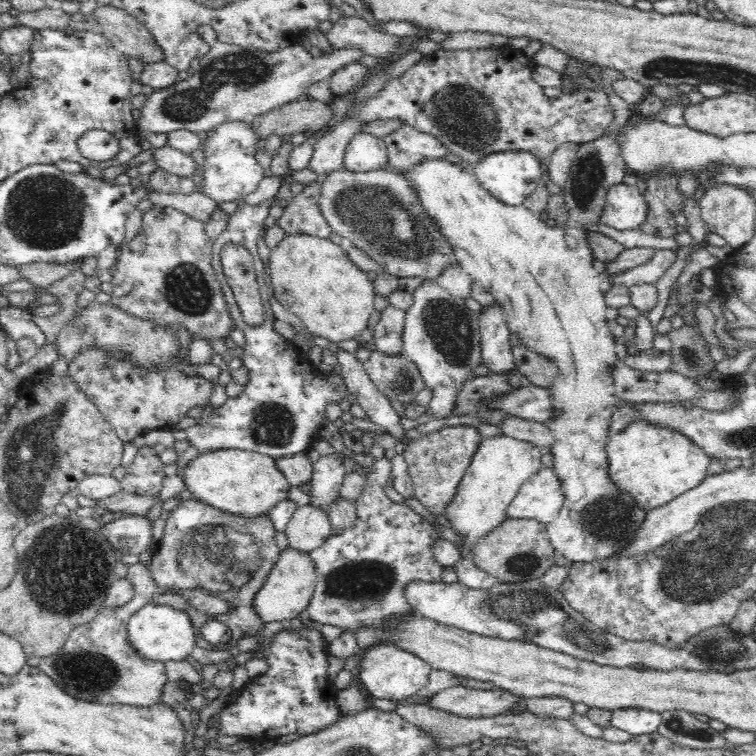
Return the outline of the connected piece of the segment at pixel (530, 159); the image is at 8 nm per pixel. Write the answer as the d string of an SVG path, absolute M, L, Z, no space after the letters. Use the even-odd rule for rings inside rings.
M528 151L492 152L474 164L471 171L475 174L482 188L503 204L518 206L524 204L528 196L542 183L540 161Z

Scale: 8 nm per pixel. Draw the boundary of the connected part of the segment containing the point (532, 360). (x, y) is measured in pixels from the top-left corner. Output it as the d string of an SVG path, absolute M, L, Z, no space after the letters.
M522 345L514 346L512 355L514 355L515 368L525 376L527 384L550 388L554 376L558 374L557 366L552 364L551 360L530 352Z

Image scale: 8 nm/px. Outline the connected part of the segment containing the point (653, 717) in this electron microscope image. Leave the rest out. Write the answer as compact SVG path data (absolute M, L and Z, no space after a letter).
M619 709L612 711L611 726L628 732L631 736L651 734L658 731L662 716L645 709Z

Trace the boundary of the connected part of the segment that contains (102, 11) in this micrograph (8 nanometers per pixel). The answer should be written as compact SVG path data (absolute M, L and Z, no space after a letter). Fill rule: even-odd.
M110 5L98 7L92 14L102 26L103 35L113 43L114 48L123 52L127 57L137 58L146 65L164 61L164 49L156 45L156 41L152 39L152 33L142 23L139 23L134 16Z

